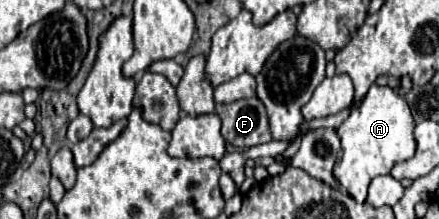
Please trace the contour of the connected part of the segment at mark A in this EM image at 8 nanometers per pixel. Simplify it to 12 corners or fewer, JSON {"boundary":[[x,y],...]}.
{"boundary":[[372,85],[336,129],[334,175],[356,203],[416,151],[408,103]]}

